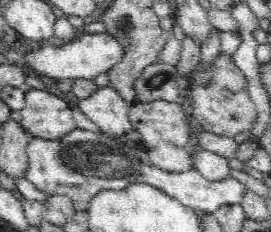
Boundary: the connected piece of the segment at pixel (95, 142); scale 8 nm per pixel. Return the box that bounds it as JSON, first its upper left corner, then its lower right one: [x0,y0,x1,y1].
[25,128,248,213]

